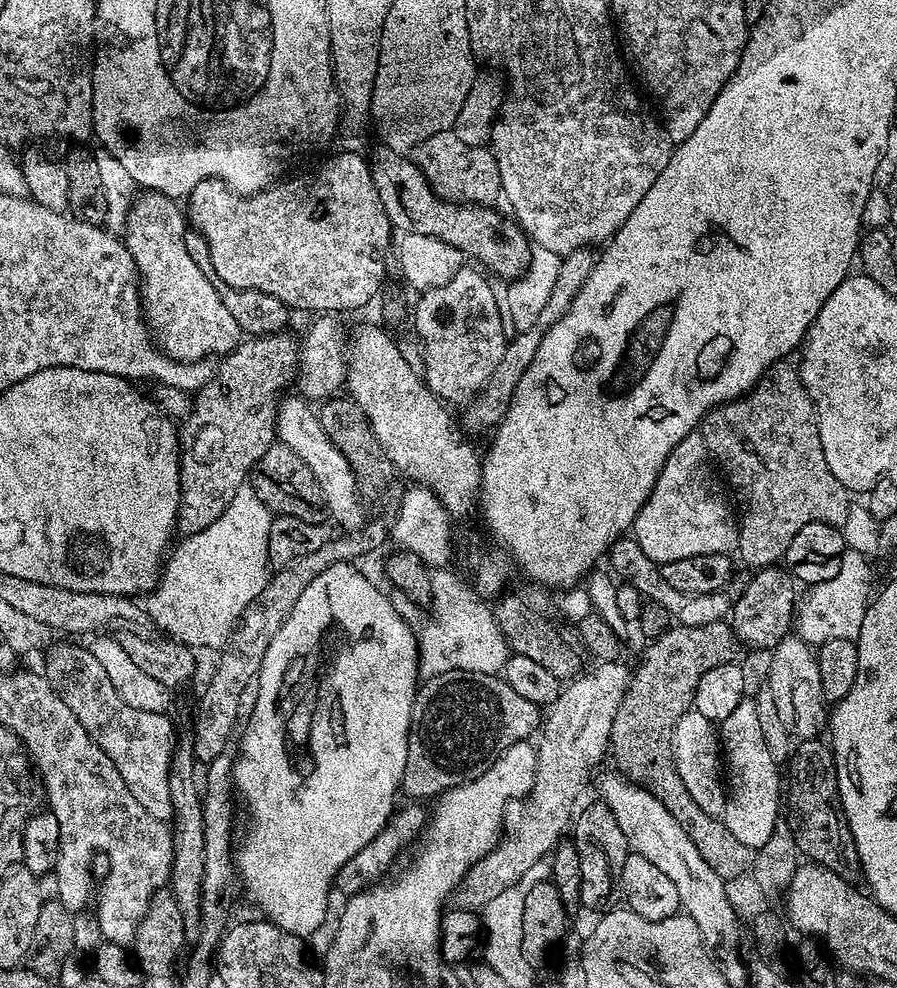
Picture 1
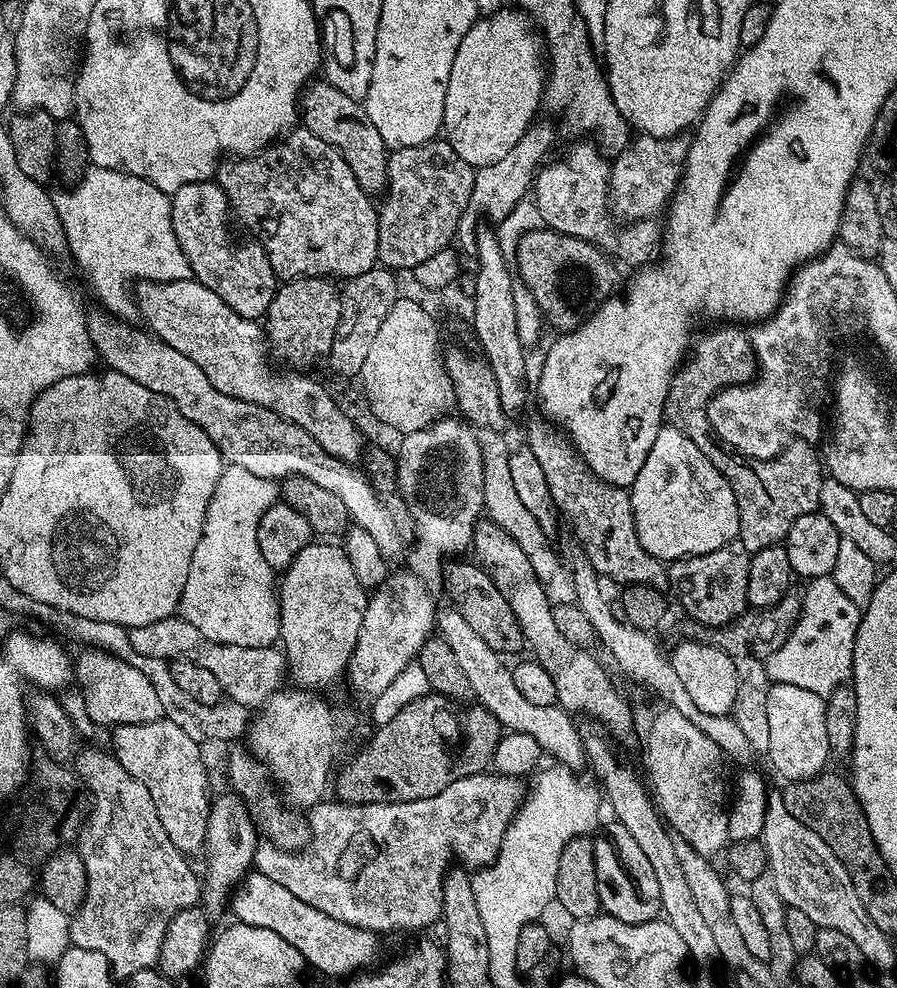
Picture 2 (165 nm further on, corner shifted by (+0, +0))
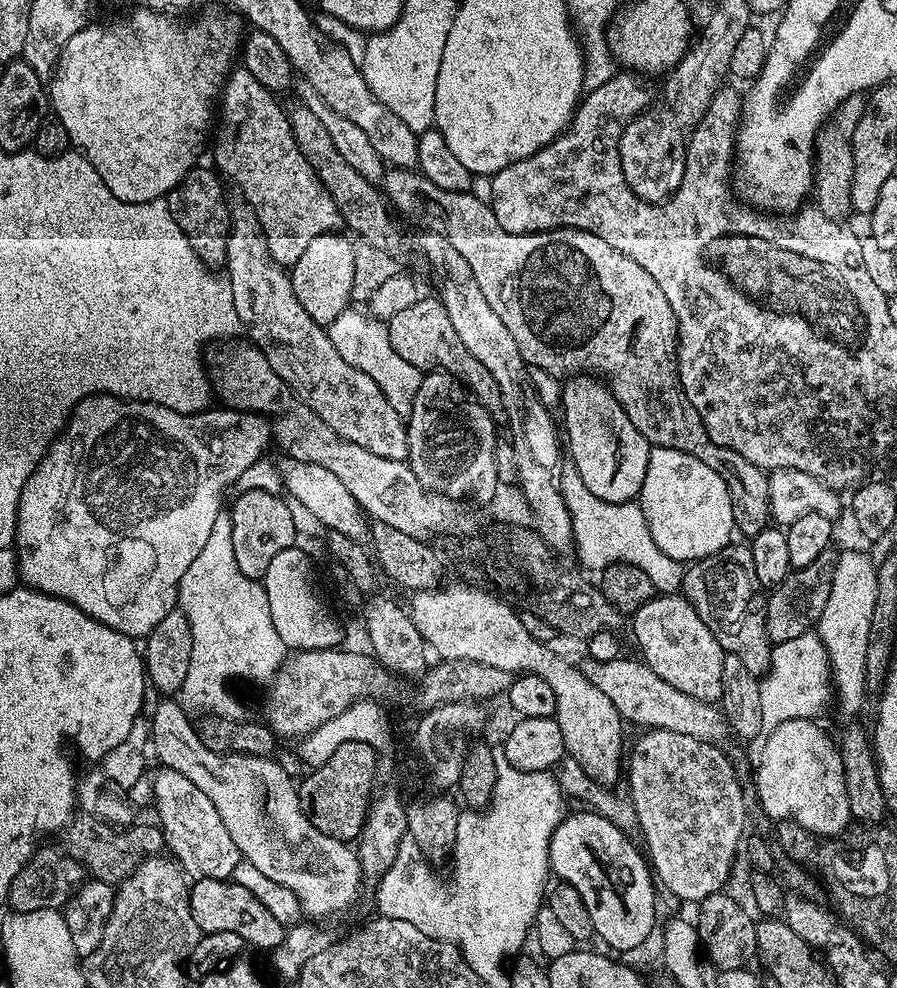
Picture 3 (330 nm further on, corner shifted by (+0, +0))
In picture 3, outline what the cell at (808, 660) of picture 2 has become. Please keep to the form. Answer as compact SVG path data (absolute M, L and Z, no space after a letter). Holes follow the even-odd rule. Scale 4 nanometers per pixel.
M815 631L799 635L790 642L782 642L772 647L771 664L759 679L761 695L762 730L749 745L746 756L749 765L755 766L762 760L763 745L768 736L782 724L792 720L819 719L834 700L834 688L831 683L831 668L828 651Z

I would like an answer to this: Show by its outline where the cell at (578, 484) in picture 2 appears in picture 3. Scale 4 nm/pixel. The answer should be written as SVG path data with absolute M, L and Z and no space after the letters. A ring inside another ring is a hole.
M439 298L417 299L416 303L406 306L406 310L398 310L398 314L391 316L386 323L390 334L390 346L394 346L394 350L398 350L398 355L406 358L410 366L421 370L439 369L441 372L449 372L482 407L489 410L501 407L502 390L498 382L490 374L490 370L482 366L482 362L478 362L478 358L470 354L470 350L466 350L462 338L458 338L454 325L450 322L450 314L446 314Z

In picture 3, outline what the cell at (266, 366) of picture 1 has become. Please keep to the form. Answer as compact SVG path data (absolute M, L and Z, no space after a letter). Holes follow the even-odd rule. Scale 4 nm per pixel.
M339 231L323 232L302 250L302 258L290 265L290 275L294 294L302 302L302 310L314 318L314 322L325 326L332 324L338 314L349 311L354 286L354 260L357 245L347 240L347 235L340 236Z

